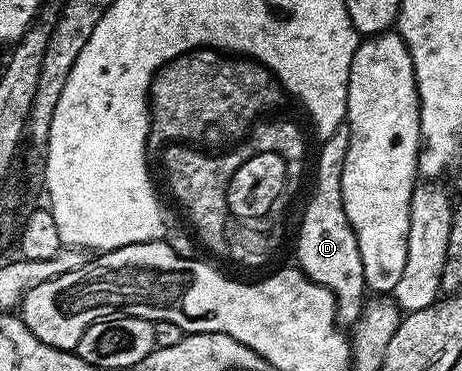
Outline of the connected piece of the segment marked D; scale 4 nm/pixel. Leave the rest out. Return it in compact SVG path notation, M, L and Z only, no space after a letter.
M346 126L337 128L328 139L322 140L321 146L319 168L315 171L315 188L303 211L299 236L295 239L295 255L299 258L297 266L307 278L333 293L338 322L354 325L363 316L368 289L361 265L361 253L357 249L357 237L345 217L345 205L341 197L341 173L345 165L345 153L349 149Z

